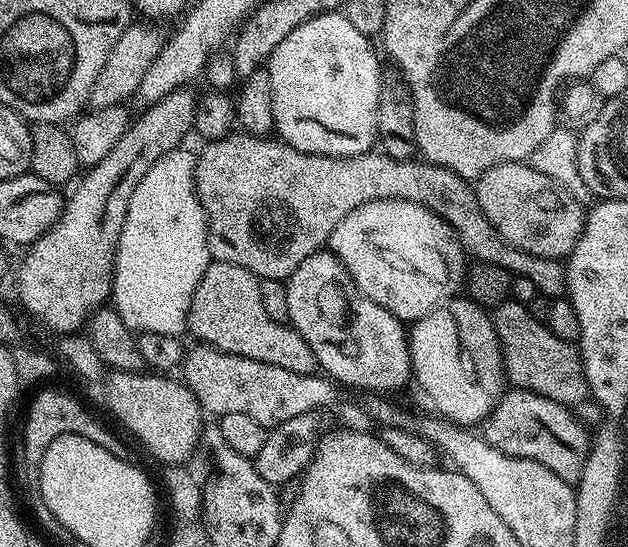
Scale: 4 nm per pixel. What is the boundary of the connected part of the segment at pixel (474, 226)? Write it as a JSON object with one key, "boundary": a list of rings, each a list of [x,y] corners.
{"boundary":[[[232,132],[221,140],[206,143],[202,148],[203,155],[198,155],[195,164],[195,191],[201,208],[207,213],[207,247],[212,259],[237,264],[253,272],[260,280],[290,278],[293,272],[297,272],[301,260],[320,253],[330,243],[333,228],[337,228],[349,212],[361,208],[361,204],[369,204],[373,200],[409,200],[429,208],[441,216],[441,220],[448,222],[463,246],[464,255],[471,257],[472,254],[475,262],[497,264],[497,268],[505,268],[513,276],[533,280],[536,291],[549,299],[564,293],[567,285],[564,263],[530,254],[505,241],[497,228],[493,228],[489,216],[485,216],[475,195],[475,186],[449,168],[426,160],[393,160],[382,152],[348,158],[306,154],[274,137],[258,138],[242,132]]]}

